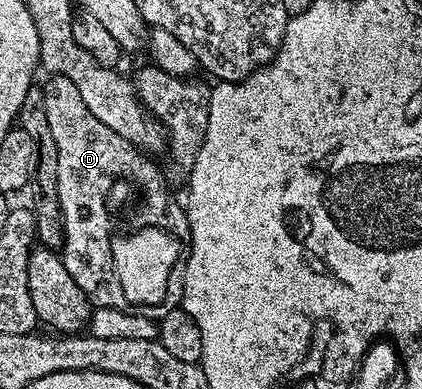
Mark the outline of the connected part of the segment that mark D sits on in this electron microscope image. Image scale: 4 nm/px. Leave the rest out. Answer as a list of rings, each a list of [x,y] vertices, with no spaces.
[[[50,75],[47,83],[41,84],[44,93],[44,113],[48,117],[48,129],[52,129],[52,141],[56,141],[58,164],[58,196],[62,210],[62,246],[60,258],[64,269],[80,285],[94,307],[111,307],[126,311],[122,289],[114,278],[114,257],[110,257],[112,237],[107,237],[105,228],[108,220],[102,213],[102,195],[110,187],[114,175],[132,177],[144,162],[139,148],[120,133],[112,133],[104,121],[100,121],[84,105],[76,85],[68,77]]]

